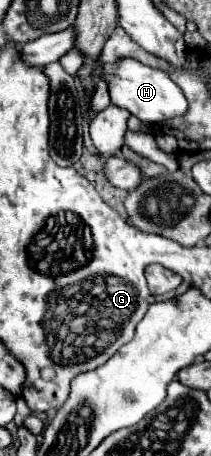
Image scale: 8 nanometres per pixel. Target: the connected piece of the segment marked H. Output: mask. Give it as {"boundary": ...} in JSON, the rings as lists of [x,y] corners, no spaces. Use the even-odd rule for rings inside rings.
{"boundary":[[[119,58],[113,64],[105,64],[101,78],[109,86],[111,102],[119,108],[129,110],[143,122],[161,122],[173,116],[183,116],[187,112],[187,98],[181,88],[169,78],[169,74],[157,68],[149,68],[135,58]]]}

